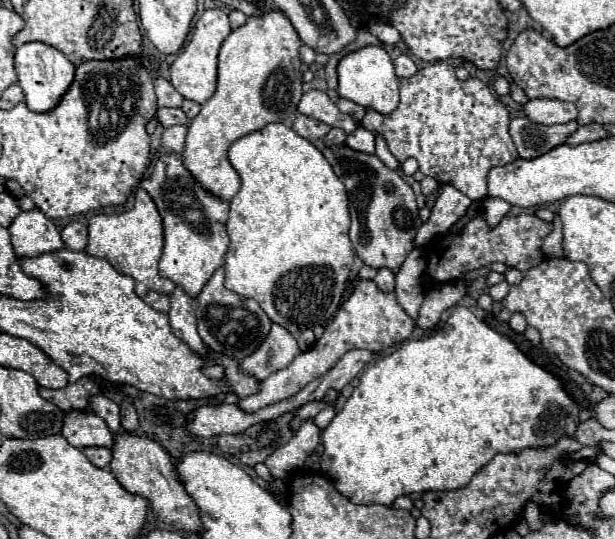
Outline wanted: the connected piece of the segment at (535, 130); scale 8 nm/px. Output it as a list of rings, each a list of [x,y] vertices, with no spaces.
[[[515,117],[509,123],[509,133],[519,151],[519,157],[523,159],[539,157],[547,153],[549,149],[563,145],[567,135],[571,135],[575,129],[577,129],[577,121],[545,127],[545,125],[529,121],[527,117]]]

